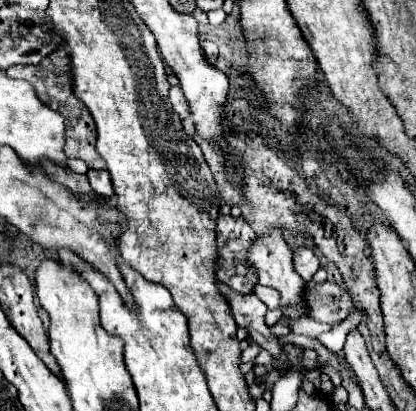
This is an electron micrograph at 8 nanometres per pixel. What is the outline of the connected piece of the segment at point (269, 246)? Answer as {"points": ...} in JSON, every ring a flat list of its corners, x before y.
{"points":[[280,228,270,230,268,236,258,238,250,246,248,262,254,264,256,270,258,270,258,284,270,286,270,288,274,288,274,290,280,292,280,308,282,308,284,316,288,316,292,320,298,320,298,318,306,316,306,314,302,314,302,310,306,310,306,302,302,302,302,286,306,286,306,282,296,274,296,270,292,266,292,250,284,242]]}

